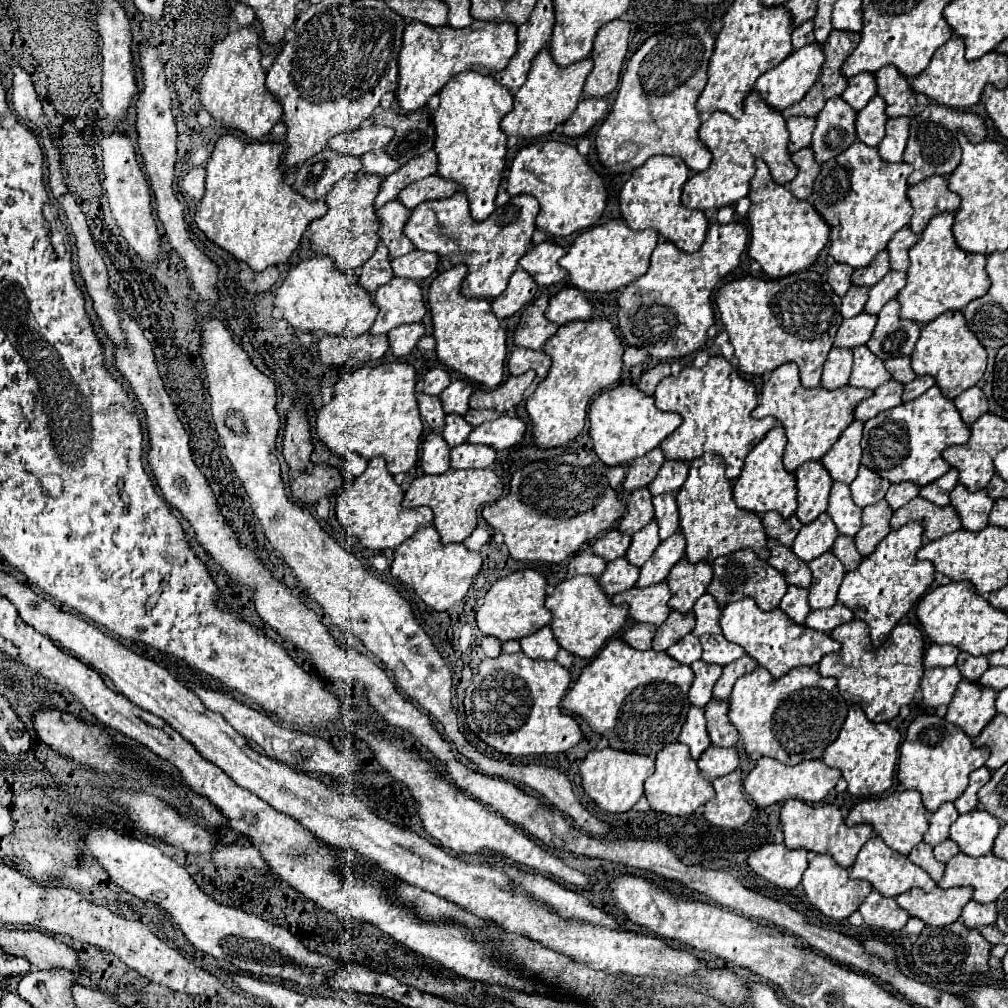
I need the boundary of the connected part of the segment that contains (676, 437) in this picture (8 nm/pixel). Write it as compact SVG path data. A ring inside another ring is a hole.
M720 355L710 357L702 369L686 365L678 377L664 377L654 391L654 399L660 411L674 411L684 419L682 425L660 445L666 459L692 461L706 453L720 453L726 461L728 479L740 475L746 455L776 425L776 419L752 417L752 411L758 405L754 383L744 381L736 367Z

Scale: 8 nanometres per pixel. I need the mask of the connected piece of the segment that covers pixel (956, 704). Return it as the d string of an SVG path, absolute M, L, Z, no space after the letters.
M962 679L952 703L948 705L946 719L966 731L966 735L978 737L980 731L996 715L996 695L996 691L990 691L980 683L970 683L968 679Z

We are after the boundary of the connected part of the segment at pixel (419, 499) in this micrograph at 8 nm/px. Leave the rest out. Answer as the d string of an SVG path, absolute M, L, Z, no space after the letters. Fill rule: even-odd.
M448 469L442 475L416 477L404 495L404 505L406 507L420 507L420 505L432 507L434 527L438 529L442 543L454 543L454 541L464 541L476 529L478 507L500 499L502 491L504 491L504 485L492 469L470 469L470 471Z

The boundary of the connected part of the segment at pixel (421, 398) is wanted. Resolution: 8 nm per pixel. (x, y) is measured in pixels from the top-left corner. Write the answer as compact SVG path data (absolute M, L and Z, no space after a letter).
M418 395L418 407L420 407L420 415L422 419L434 429L434 431L442 431L442 427L446 425L446 413L442 411L442 401L440 397L432 397L432 395Z

